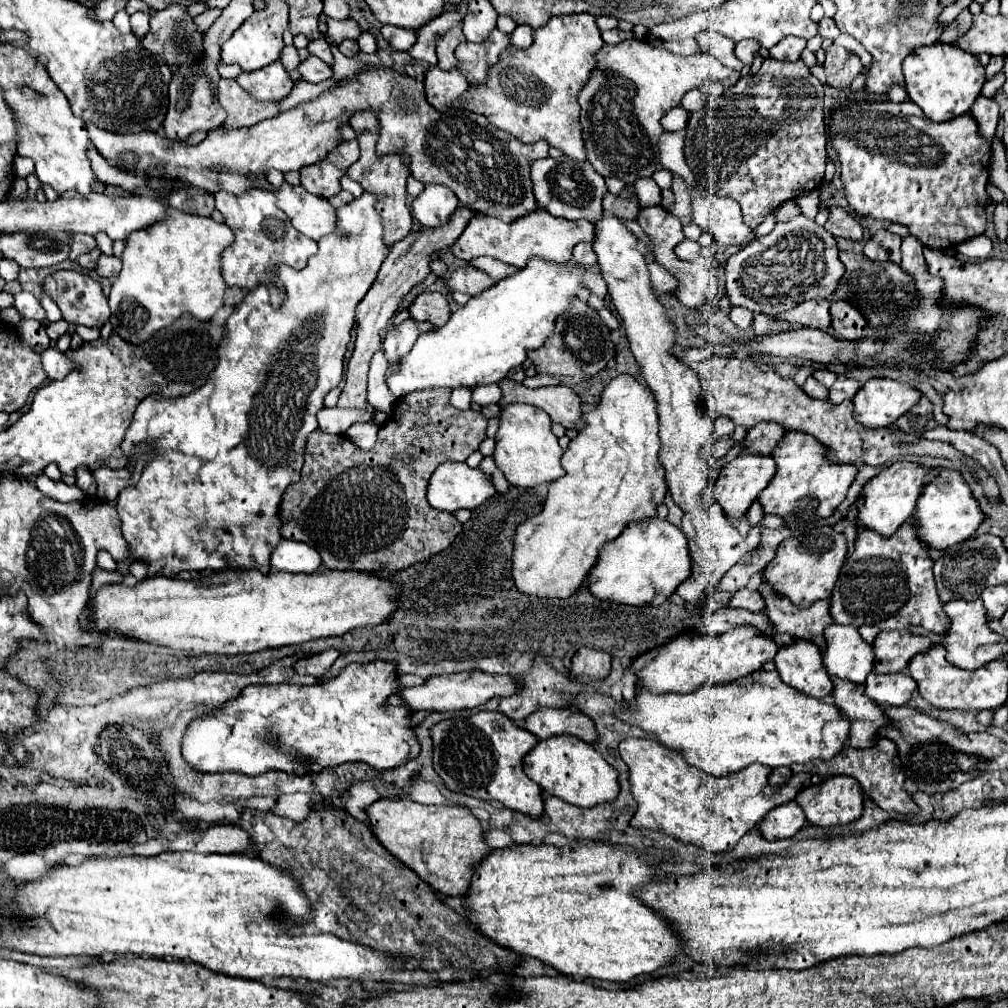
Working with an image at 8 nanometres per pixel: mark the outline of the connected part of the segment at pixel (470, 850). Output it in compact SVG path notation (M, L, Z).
M379 799L369 805L365 813L371 821L371 831L383 847L443 895L465 895L475 865L491 853L483 825L461 805L423 805L411 799Z

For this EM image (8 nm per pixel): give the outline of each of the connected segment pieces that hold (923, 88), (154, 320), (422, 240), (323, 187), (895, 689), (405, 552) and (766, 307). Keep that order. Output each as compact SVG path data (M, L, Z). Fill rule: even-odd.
M933 43L909 53L903 61L905 89L909 99L917 103L931 121L949 121L971 109L985 83L985 67L977 57L949 43Z
M171 209L165 221L127 237L121 255L123 269L111 285L111 325L131 345L143 345L153 333L173 325L185 313L209 321L225 305L227 283L221 273L221 253L233 243L233 231L211 217L189 215Z
M459 205L457 211L451 215L451 221L447 221L447 225L441 225L439 229L421 227L419 231L409 233L403 241L399 241L391 247L385 263L381 265L381 269L377 273L377 279L375 279L373 287L369 289L369 293L359 303L359 309L357 309L357 341L355 341L355 349L353 349L353 355L349 359L349 365L347 365L345 387L339 395L337 407L367 409L367 371L369 371L369 361L371 361L373 353L377 349L381 349L381 331L387 327L389 319L395 315L399 299L405 293L409 293L409 289L413 285L421 283L429 275L429 271L431 271L429 269L431 253L451 247L459 239L459 235L465 231L467 223L473 217L475 217L473 209L467 209L465 205Z
M345 141L337 145L327 157L315 165L307 165L301 169L301 185L319 197L331 197L341 191L339 179L347 173L355 161L359 159L357 141Z
M871 673L865 681L867 697L881 707L905 705L915 687L917 687L915 681L905 673L889 673L889 675Z
M447 389L415 391L407 397L397 399L393 415L387 419L385 427L379 429L379 441L373 451L361 451L343 435L329 435L321 429L313 431L307 439L301 479L287 487L279 505L281 537L317 547L323 567L331 571L403 571L427 561L431 555L447 549L461 531L461 523L453 513L439 511L429 505L429 477L445 461L465 462L487 437L485 431L487 419L483 417L483 413L451 407ZM395 451L409 451L413 463L409 467L397 465L395 461L391 461L391 455Z
M799 215L787 223L777 223L769 235L751 241L725 261L725 289L731 305L745 307L751 313L775 315L801 301L829 297L845 271L837 253L833 235L815 221Z

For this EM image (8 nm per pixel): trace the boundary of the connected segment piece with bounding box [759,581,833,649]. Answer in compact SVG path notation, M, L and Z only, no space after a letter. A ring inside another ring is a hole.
M761 581L759 593L767 603L767 617L773 633L789 633L813 641L819 649L825 647L823 629L833 623L829 617L829 601L815 601L809 607L797 607L787 597L779 595L767 581Z

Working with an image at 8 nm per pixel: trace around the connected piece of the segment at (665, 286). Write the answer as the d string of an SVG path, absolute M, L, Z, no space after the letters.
M649 263L649 273L651 273L651 281L655 285L655 291L659 293L667 293L667 291L675 291L679 279L673 273L667 273L659 263Z

